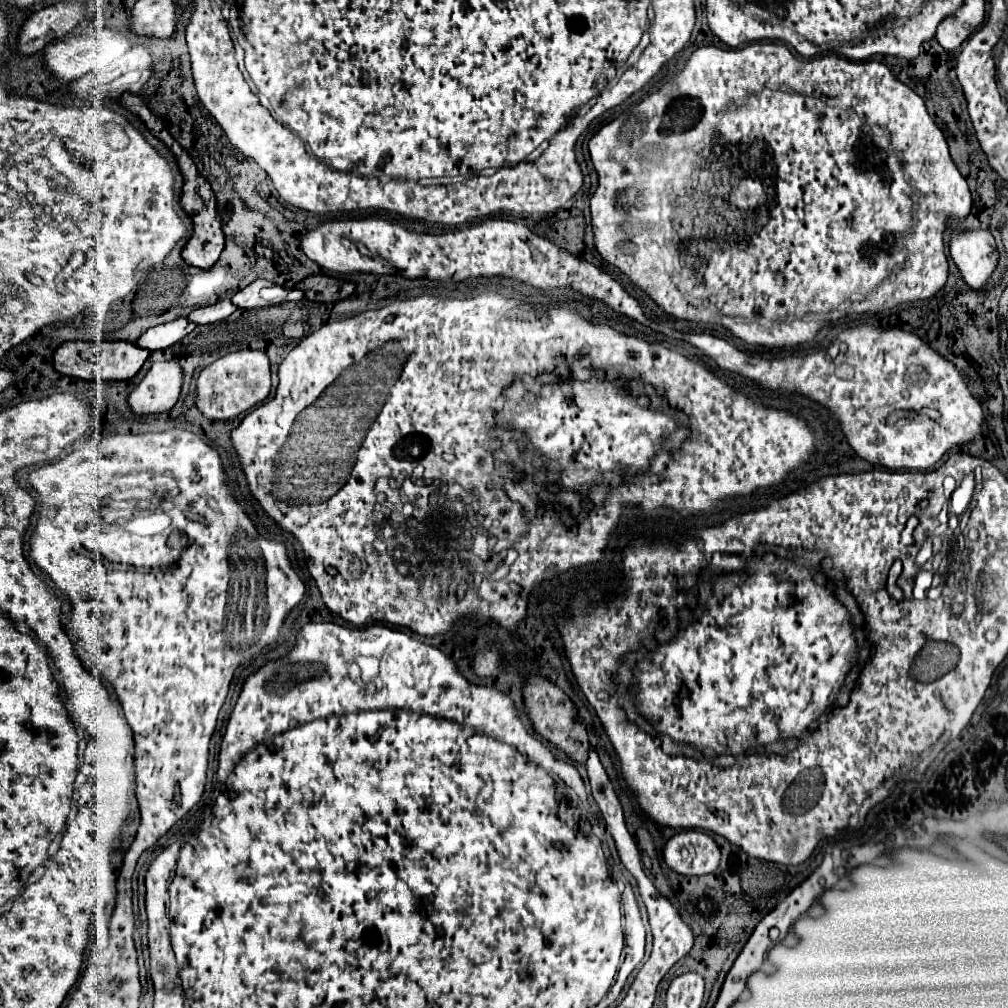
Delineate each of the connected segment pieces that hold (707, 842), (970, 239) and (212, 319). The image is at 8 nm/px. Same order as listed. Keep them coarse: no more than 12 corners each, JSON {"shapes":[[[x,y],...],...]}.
{"shapes":[[[705,831],[667,841],[663,859],[681,875],[707,875],[721,851]],[[953,229],[949,251],[971,289],[997,267],[989,229]],[[231,299],[199,307],[189,321],[209,325],[227,319],[237,307]]]}

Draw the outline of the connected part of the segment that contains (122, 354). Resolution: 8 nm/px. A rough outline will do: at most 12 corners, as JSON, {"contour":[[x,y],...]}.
{"contour":[[101,343],[101,379],[127,381],[149,351],[135,343]]}

